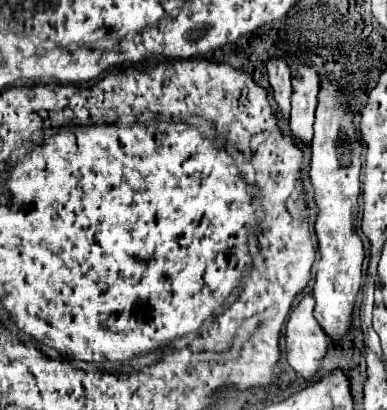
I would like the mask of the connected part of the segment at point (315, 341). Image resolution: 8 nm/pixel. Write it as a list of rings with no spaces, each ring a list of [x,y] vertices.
[[[305,296],[301,300],[301,304],[289,316],[285,336],[287,362],[305,380],[311,380],[317,374],[327,352],[327,336],[313,318],[313,306],[313,296]]]

